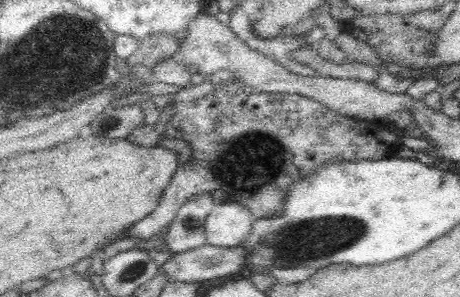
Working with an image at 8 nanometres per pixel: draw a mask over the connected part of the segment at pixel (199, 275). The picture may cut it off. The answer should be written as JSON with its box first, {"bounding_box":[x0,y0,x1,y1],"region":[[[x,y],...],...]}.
{"bounding_box":[160,244,249,281],"region":[[[206,244],[182,253],[171,254],[160,270],[173,281],[206,281],[236,273],[246,264],[249,251],[241,244],[236,247],[214,247]]]}

